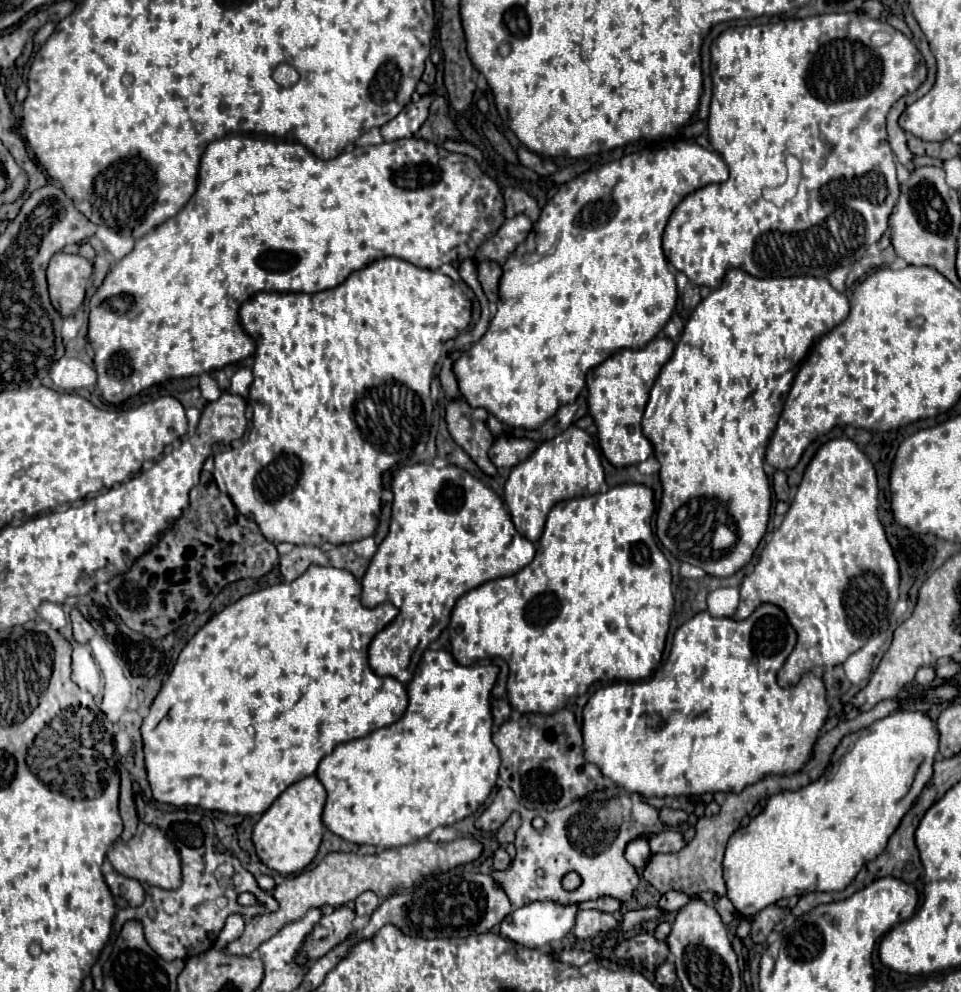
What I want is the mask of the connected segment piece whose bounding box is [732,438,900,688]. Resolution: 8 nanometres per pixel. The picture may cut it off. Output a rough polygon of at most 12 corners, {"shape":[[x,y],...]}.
{"shape":[[850,438],[808,464],[732,618],[798,634],[778,684],[888,626],[898,562]]}

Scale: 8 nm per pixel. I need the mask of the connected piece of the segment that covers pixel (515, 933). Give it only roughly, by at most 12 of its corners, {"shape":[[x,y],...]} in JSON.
{"shape":[[534,902],[510,912],[500,934],[544,948],[574,928],[578,904]]}

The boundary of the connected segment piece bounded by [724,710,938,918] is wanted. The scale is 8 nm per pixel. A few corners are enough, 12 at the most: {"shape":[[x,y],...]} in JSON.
{"shape":[[900,710],[730,838],[750,918],[844,890],[930,780],[938,730]]}

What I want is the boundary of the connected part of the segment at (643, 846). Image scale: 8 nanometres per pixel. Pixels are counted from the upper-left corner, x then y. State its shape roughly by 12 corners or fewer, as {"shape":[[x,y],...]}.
{"shape":[[648,840],[630,842],[628,860],[638,872],[644,870],[650,856]]}

